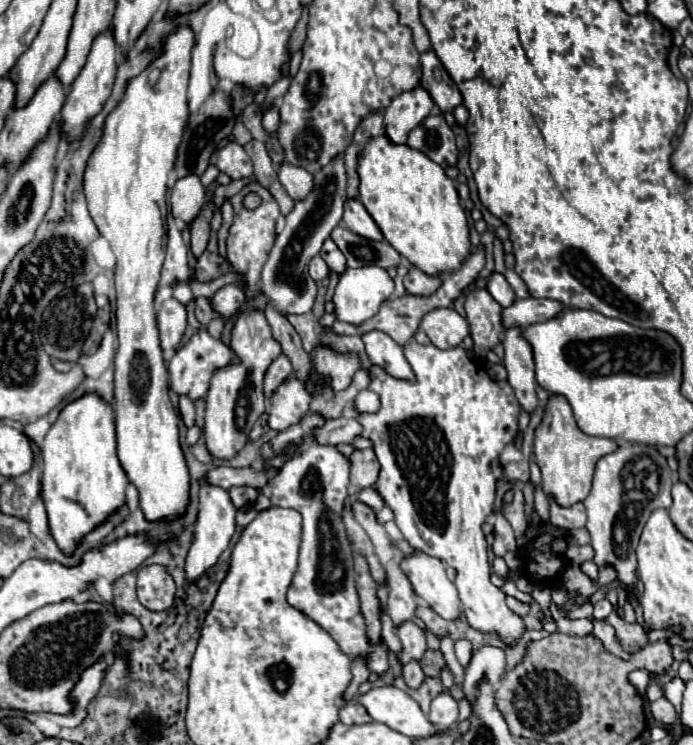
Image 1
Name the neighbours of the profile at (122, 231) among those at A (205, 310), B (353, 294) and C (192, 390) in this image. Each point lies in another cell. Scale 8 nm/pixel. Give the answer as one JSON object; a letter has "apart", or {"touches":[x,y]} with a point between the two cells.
{"A":"apart","B":"apart","C":{"touches":[168,373]}}

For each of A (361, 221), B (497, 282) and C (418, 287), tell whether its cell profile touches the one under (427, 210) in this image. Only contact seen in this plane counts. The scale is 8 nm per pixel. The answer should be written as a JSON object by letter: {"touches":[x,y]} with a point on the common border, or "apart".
{"A":{"touches":[371,217]},"B":"apart","C":{"touches":[421,270]}}

